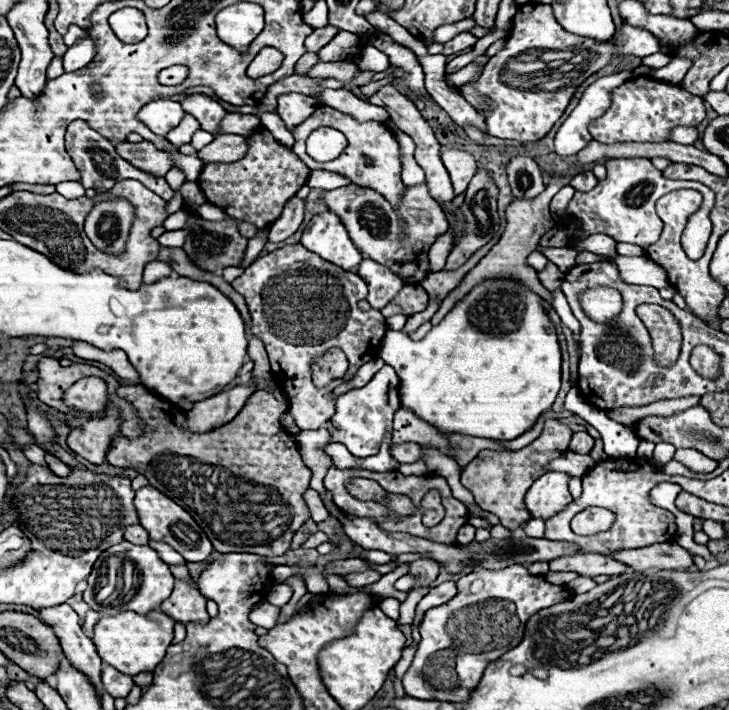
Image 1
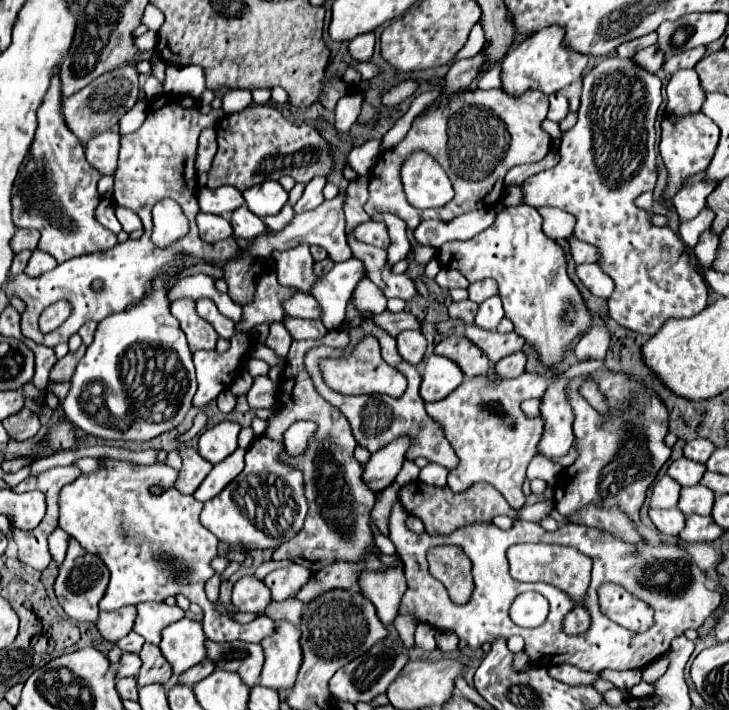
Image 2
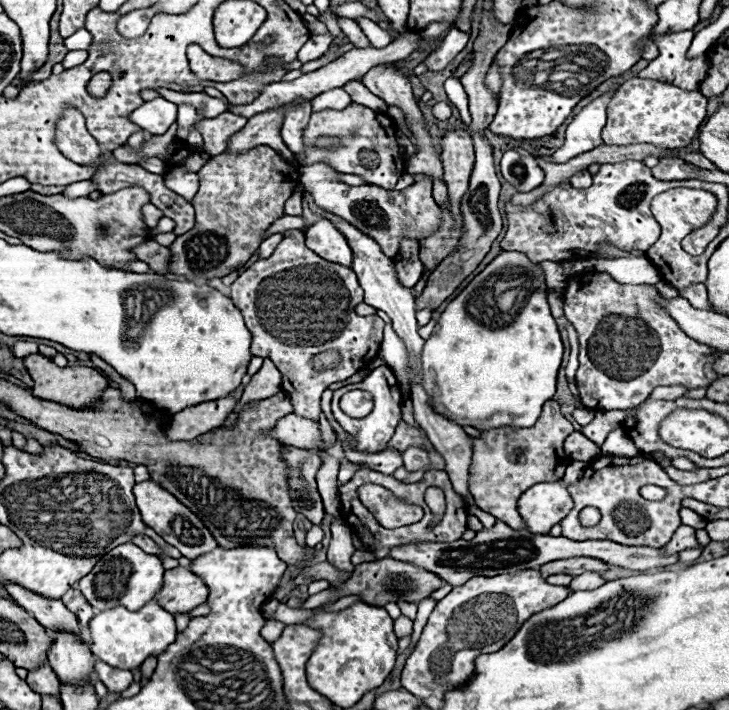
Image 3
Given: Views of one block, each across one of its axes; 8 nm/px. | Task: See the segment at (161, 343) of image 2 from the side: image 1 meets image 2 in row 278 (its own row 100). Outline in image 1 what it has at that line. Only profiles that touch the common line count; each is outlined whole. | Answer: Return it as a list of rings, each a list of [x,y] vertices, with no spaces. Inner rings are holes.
[[[152,100],[138,112],[138,120],[146,124],[154,134],[166,136],[172,128],[176,128],[182,122],[184,114],[186,112],[182,110],[180,102]]]

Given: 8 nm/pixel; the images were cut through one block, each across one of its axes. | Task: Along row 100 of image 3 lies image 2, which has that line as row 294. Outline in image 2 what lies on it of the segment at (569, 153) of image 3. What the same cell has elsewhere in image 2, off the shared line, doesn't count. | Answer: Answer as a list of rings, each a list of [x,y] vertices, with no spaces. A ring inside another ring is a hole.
[[[578,264],[576,274],[578,274],[580,282],[598,298],[608,298],[614,290],[612,278],[608,274],[604,274],[598,264]]]

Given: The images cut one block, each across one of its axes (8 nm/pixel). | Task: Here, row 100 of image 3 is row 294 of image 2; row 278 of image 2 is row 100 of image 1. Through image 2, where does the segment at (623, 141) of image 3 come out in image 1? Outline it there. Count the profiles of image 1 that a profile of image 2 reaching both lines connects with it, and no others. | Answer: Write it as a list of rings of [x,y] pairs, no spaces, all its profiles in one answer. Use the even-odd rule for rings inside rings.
[[[648,76],[626,81],[612,92],[612,106],[590,124],[590,134],[602,144],[664,142],[676,126],[698,126],[706,116],[704,100],[680,86],[670,86]]]

